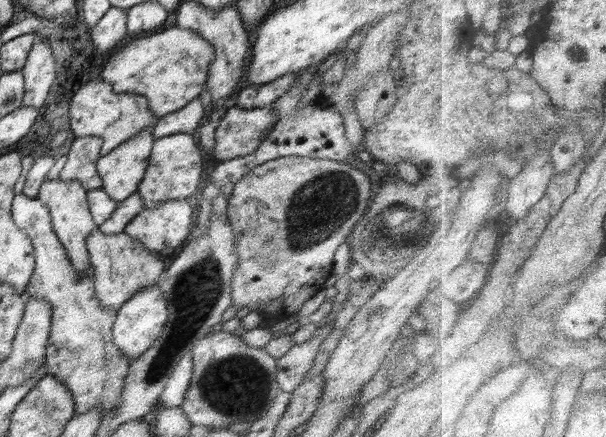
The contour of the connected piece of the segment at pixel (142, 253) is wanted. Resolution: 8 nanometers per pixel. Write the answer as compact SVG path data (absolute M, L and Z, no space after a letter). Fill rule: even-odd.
M98 227L98 230L90 232L86 238L86 247L89 253L90 267L94 270L92 277L95 283L96 299L102 307L110 307L111 310L118 311L130 299L130 296L136 295L138 291L142 291L142 288L158 283L160 275L164 271L162 257L151 252L146 246L143 246L143 243L135 242L135 239L126 232L108 235L103 234Z

